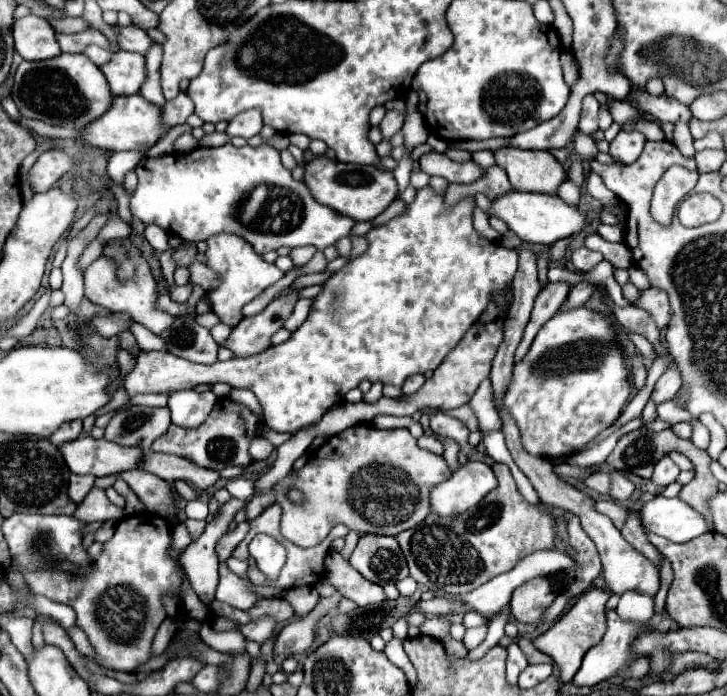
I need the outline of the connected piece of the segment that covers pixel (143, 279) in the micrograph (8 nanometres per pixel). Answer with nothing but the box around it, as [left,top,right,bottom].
[83,238,175,336]

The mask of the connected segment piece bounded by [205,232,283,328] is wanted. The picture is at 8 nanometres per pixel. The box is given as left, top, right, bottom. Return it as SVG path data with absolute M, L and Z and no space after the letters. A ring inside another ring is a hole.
M221 232L219 236L211 236L211 240L207 240L207 244L209 244L209 250L205 254L207 256L207 266L221 274L219 288L209 294L211 310L219 316L219 320L223 324L235 328L243 320L241 308L247 302L251 302L255 296L259 296L267 286L271 286L279 278L283 278L283 272L275 264L263 262L261 256L255 254L251 244L247 244L241 236Z

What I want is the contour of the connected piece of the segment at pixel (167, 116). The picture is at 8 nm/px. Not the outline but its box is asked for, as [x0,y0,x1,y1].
[163,94,193,126]

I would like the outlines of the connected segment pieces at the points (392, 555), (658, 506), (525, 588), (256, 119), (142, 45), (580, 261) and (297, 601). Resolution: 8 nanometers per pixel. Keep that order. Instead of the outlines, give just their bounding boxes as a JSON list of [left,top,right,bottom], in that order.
[[349,534,409,586],[639,496,709,542],[513,578,555,624],[227,110,263,138],[117,26,153,56],[571,248,603,272],[284,586,319,616]]

